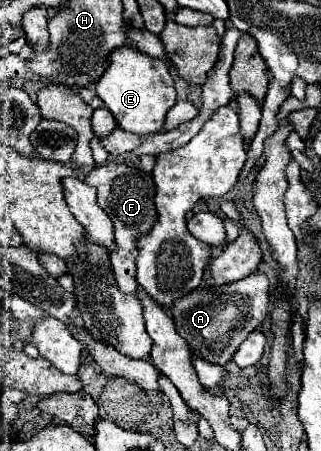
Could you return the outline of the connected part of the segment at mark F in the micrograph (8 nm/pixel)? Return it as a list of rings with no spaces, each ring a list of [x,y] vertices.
[[[104,164],[96,166],[84,182],[98,190],[98,206],[114,222],[118,246],[116,252],[110,254],[114,280],[122,292],[136,294],[136,236],[140,236],[140,232],[148,232],[148,228],[152,228],[152,220],[156,220],[156,210],[152,204],[152,192],[156,192],[156,188],[152,188],[152,176],[132,168],[130,164]]]

